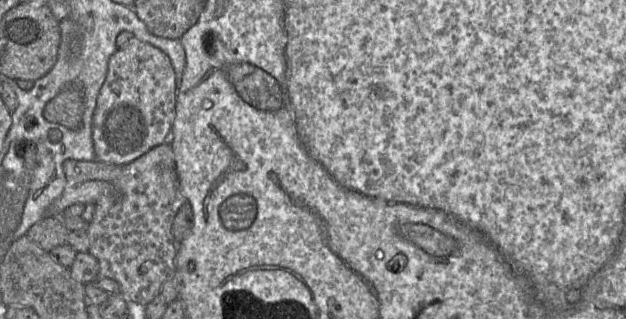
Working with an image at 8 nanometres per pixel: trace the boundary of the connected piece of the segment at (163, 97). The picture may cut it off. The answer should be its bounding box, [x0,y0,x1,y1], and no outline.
[92,37,177,165]

